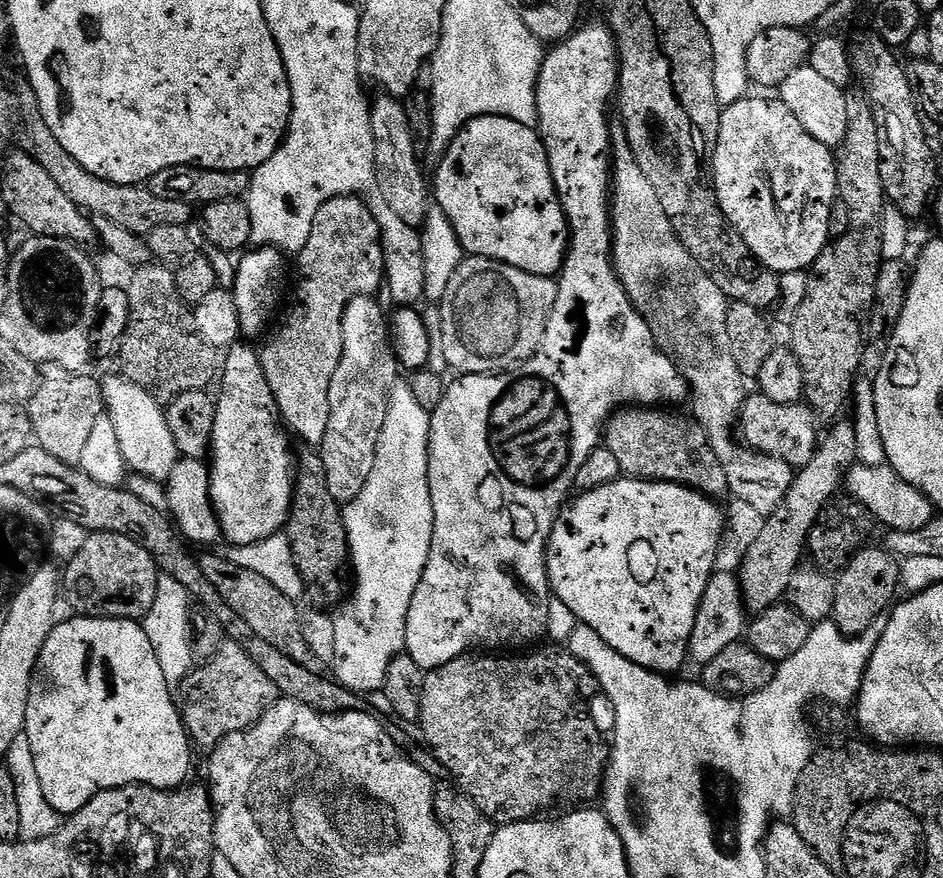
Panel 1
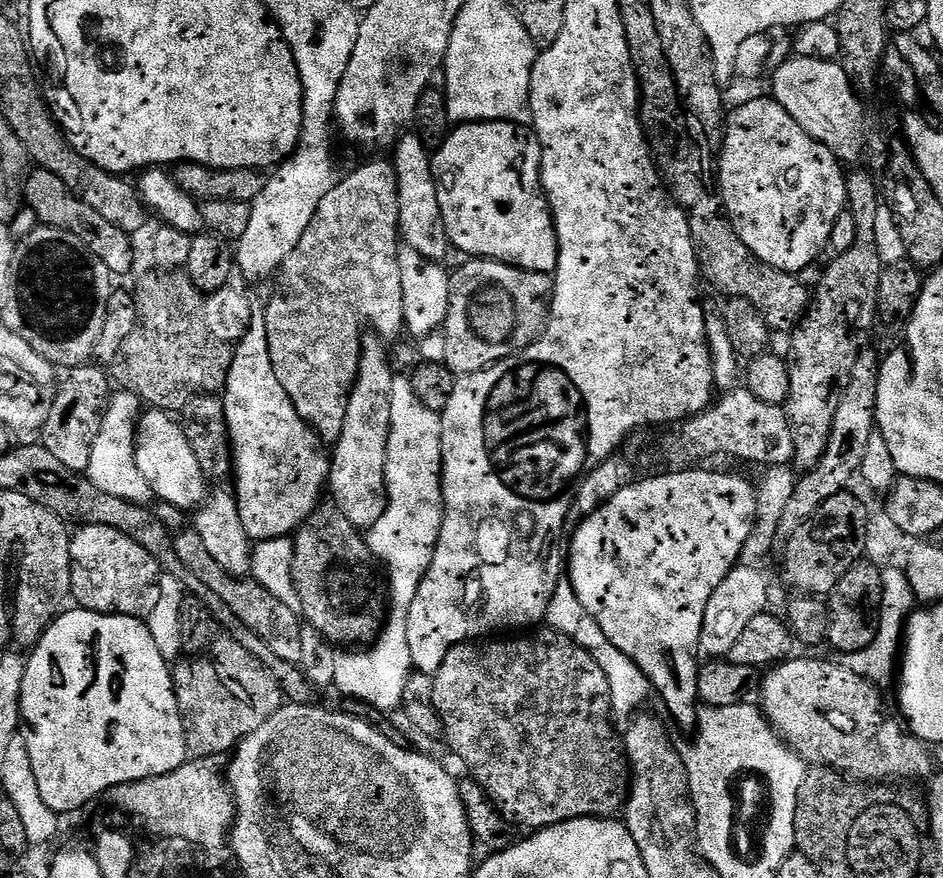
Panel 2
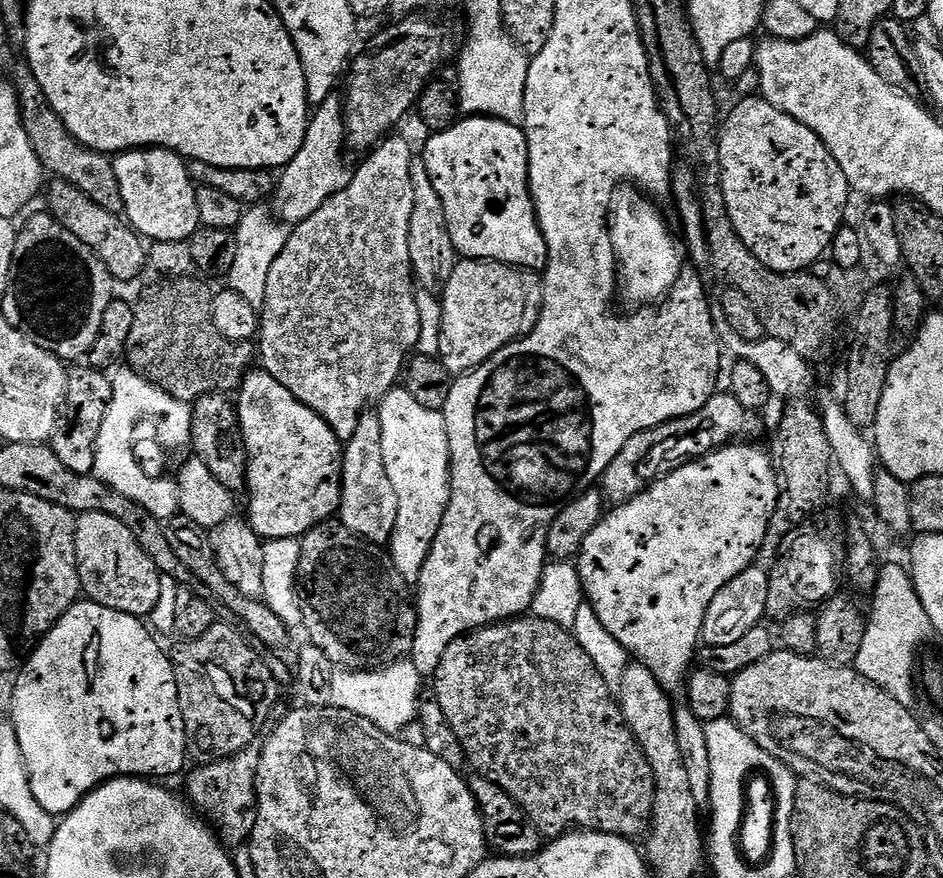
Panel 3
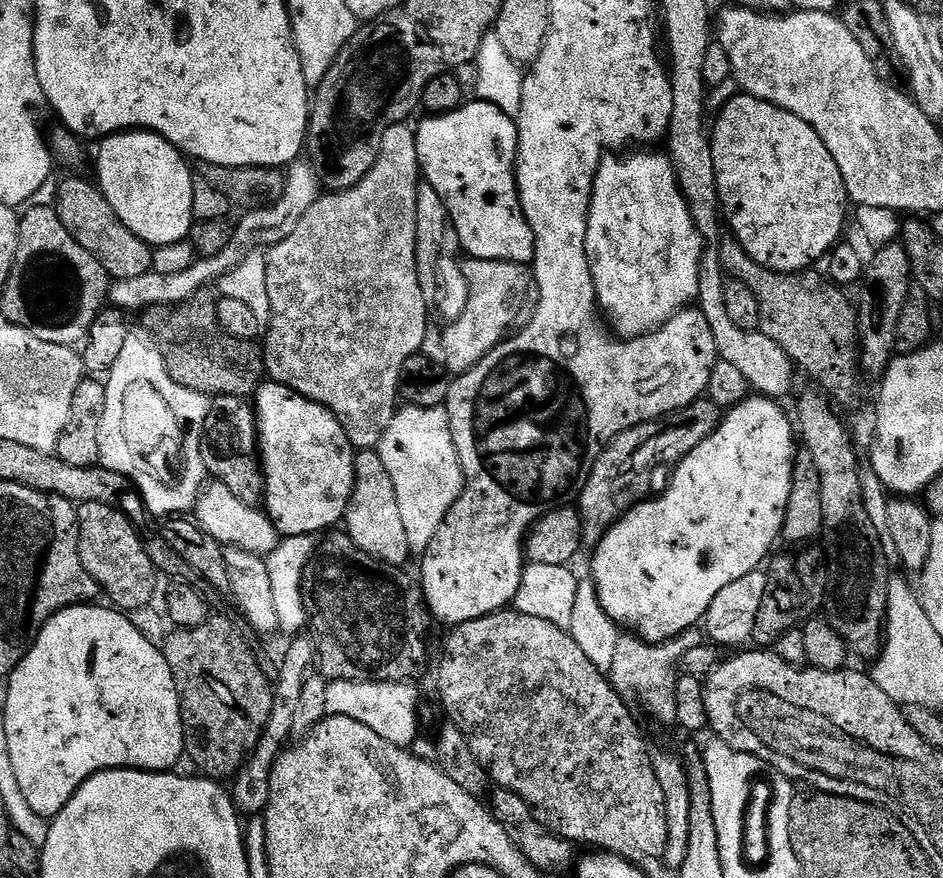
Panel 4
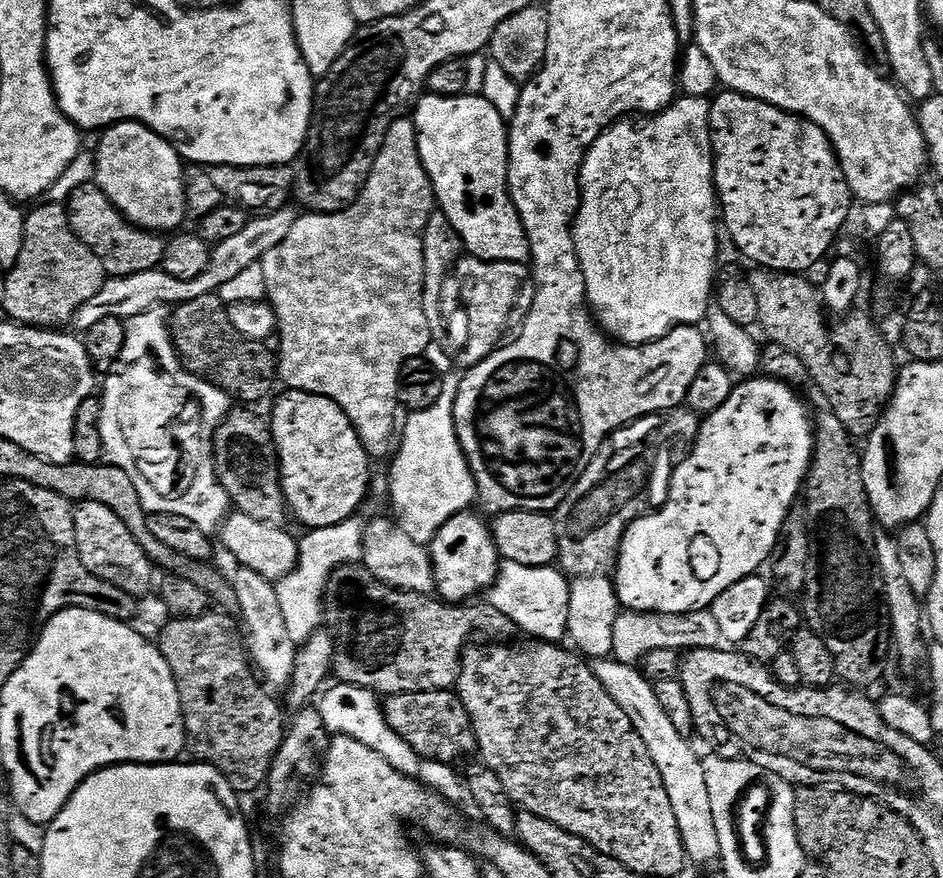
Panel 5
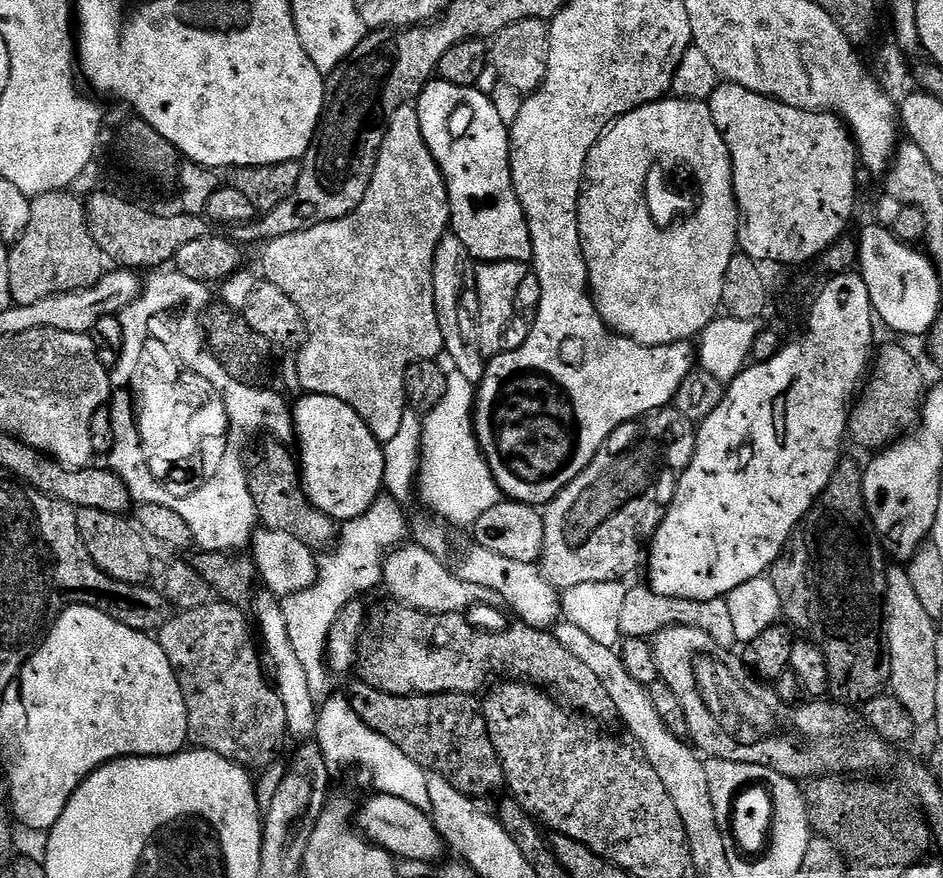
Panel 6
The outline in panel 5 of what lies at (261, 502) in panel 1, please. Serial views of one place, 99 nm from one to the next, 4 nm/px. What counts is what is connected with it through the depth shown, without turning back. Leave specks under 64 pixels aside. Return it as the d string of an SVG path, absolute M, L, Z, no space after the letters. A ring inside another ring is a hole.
M291 390L281 391L281 396L275 397L276 405L272 408L272 416L270 415L270 423L272 425L272 437L276 443L276 453L280 459L280 481L282 482L282 490L284 491L284 501L288 503L289 513L293 517L297 516L305 525L305 529L325 528L326 526L338 526L338 522L346 522L353 519L357 515L356 512L360 508L360 503L364 500L364 495L368 492L368 483L372 480L373 461L370 459L368 451L362 446L362 442L358 438L356 428L350 422L350 418L346 418L346 414L342 410L342 406L338 406L330 398L319 396L318 394L310 394L309 392L293 392Z

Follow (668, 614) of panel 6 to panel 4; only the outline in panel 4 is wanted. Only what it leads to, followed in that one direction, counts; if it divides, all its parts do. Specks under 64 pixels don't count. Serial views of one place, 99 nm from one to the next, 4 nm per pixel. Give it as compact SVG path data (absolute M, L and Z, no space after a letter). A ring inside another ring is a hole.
M699 627L688 628L673 640L660 644L647 644L639 636L621 635L614 653L614 666L610 673L612 687L625 698L633 696L644 703L644 708L656 720L670 726L676 724L676 682L680 659L694 646L705 643L706 636Z

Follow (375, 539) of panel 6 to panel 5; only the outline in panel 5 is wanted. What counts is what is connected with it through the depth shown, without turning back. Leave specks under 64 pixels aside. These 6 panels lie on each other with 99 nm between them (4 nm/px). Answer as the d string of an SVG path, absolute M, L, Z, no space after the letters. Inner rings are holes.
M353 518L338 522L338 526L313 528L305 531L304 537L299 537L300 557L294 570L290 570L286 578L275 581L278 603L282 605L282 618L286 618L286 634L290 634L298 646L306 643L310 634L322 626L324 591L332 573L338 568L355 565L363 557L365 527L365 521Z

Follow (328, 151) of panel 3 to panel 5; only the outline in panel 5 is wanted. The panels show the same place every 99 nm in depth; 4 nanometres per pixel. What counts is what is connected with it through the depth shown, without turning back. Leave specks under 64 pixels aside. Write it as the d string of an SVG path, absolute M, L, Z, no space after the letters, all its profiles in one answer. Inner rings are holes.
M285 206L257 215L260 216L257 220L256 217L249 219L246 230L234 234L234 238L226 238L226 242L212 248L212 257L206 270L202 270L202 274L198 274L198 278L193 280L170 278L170 274L163 270L105 279L102 290L98 290L98 294L94 294L94 298L90 298L90 302L86 302L86 306L78 310L74 321L75 331L85 334L104 318L116 318L125 322L134 315L146 314L155 308L185 304L194 298L219 293L220 288L226 286L226 282L231 282L236 275L242 274L242 270L250 270L250 266L261 263L264 256L270 254L270 250L274 250L274 246L278 246L278 242L282 242L286 234L290 234L290 226L294 226L297 218L297 213L290 209L291 207Z

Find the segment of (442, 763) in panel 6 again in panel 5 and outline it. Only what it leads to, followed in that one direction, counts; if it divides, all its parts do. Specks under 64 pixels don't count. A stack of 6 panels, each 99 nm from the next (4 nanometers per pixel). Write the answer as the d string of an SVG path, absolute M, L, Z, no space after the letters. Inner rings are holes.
M455 691L447 692L407 692L389 696L383 701L384 717L402 738L423 760L437 760L440 763L455 765L456 760L476 752L476 739L466 708Z

